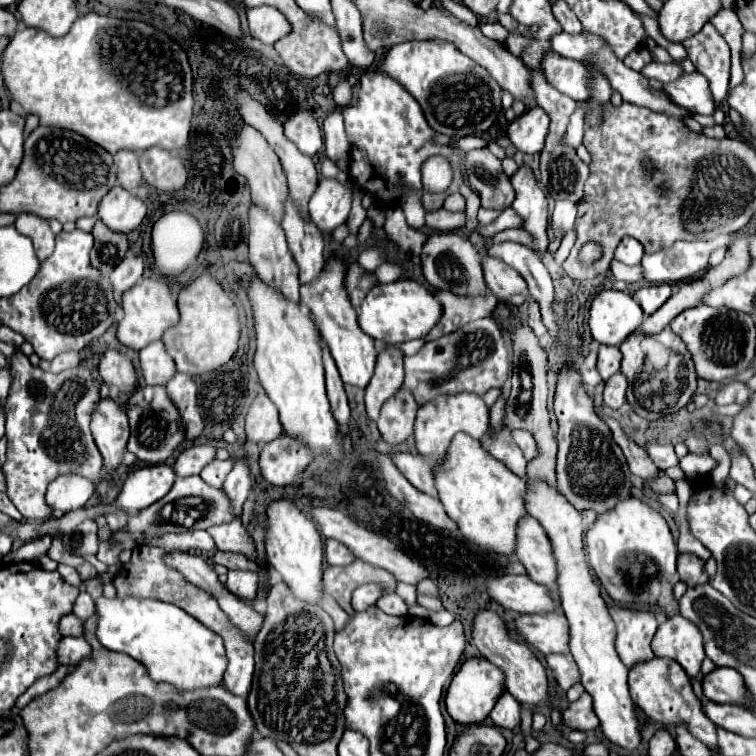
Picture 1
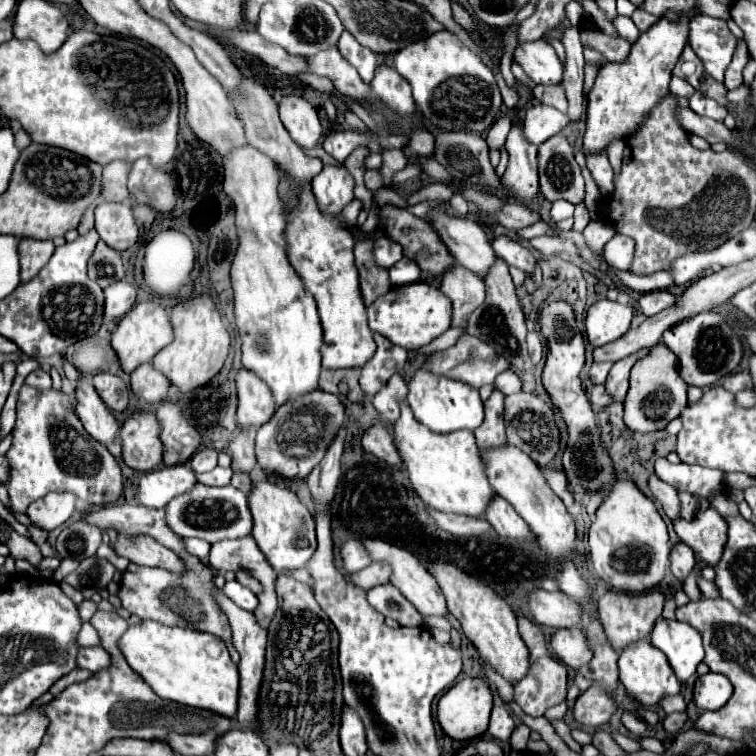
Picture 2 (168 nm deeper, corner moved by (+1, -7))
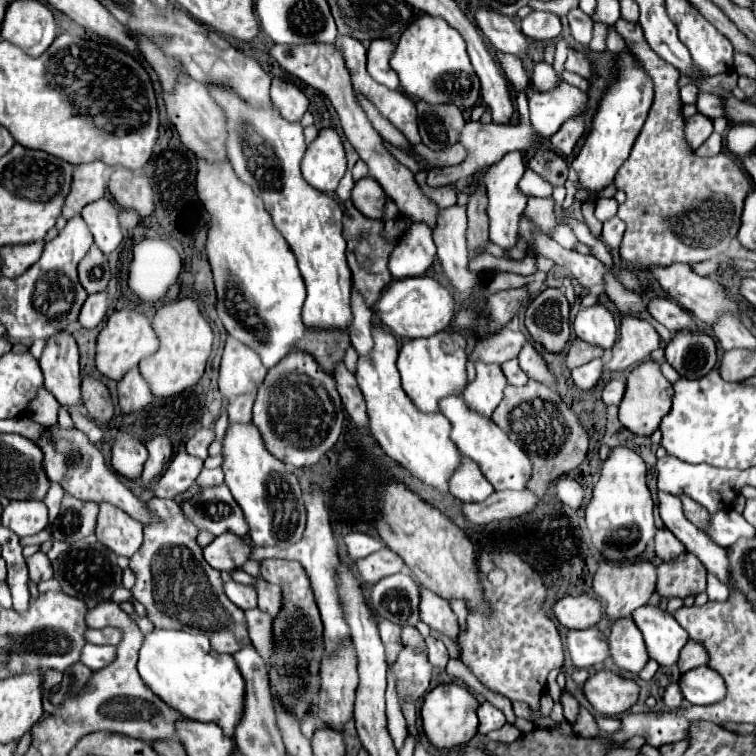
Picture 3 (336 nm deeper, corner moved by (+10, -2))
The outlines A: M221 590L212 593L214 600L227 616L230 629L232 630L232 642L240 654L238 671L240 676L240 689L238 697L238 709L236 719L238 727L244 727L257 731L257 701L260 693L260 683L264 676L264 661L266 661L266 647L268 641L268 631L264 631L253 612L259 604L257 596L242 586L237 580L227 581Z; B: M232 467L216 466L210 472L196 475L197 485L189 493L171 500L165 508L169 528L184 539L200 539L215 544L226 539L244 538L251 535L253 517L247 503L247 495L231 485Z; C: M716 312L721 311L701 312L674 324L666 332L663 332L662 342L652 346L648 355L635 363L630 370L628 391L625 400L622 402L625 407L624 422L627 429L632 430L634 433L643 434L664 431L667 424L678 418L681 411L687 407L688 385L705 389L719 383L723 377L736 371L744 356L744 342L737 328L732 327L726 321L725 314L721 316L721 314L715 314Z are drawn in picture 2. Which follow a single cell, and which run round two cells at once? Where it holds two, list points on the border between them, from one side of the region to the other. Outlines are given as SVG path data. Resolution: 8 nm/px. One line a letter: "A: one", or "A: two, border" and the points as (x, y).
A: two, border (222, 589), (235, 604), (242, 609), (252, 612)
B: two, border (197, 483), (200, 482), (214, 486), (222, 486), (229, 483)
C: two, border (661, 342), (675, 356), (678, 362), (678, 374), (688, 384)

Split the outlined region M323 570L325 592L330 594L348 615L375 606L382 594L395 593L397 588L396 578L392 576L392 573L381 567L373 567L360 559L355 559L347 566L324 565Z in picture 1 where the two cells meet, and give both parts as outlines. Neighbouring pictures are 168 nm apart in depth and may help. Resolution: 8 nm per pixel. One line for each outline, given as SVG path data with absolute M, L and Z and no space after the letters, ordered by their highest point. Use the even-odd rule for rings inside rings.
M355 559L347 566L324 565L323 570L325 592L330 594L348 615L354 612L351 597L360 586L374 583L383 590L383 594L395 593L397 588L396 578L392 573L381 567L373 567L360 559Z
M374 583L362 585L355 589L351 597L351 605L354 612L362 612L365 609L375 606L376 601L383 594L383 590Z

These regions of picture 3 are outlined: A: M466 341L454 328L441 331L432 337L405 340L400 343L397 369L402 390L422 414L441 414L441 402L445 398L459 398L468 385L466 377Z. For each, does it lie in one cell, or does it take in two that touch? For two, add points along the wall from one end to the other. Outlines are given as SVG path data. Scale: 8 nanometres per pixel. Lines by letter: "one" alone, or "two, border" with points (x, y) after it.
A: one

